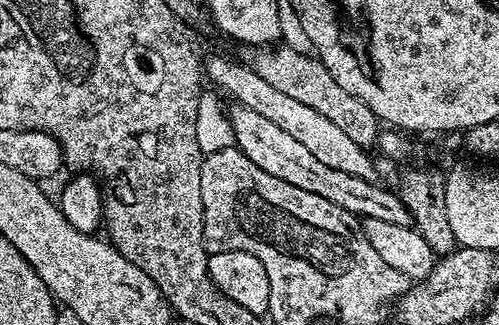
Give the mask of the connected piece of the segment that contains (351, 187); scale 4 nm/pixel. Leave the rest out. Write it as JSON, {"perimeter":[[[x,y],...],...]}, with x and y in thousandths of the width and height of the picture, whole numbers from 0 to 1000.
{"perimeter":[[[471,323],[459,345],[459,382],[471,422],[469,443],[475,458],[519,511],[529,529],[541,532],[547,545],[575,557],[577,566],[591,569],[593,578],[611,582],[619,594],[633,594],[639,606],[649,606],[667,628],[693,634],[713,612],[739,612],[756,634],[764,637],[768,668],[780,683],[796,692],[822,698],[828,689],[828,668],[802,603],[794,591],[772,588],[747,566],[741,554],[703,545],[701,535],[685,532],[651,508],[647,495],[633,492],[611,446],[601,443],[591,422],[567,403],[555,385],[545,382],[535,363],[525,360],[509,338]]]}

